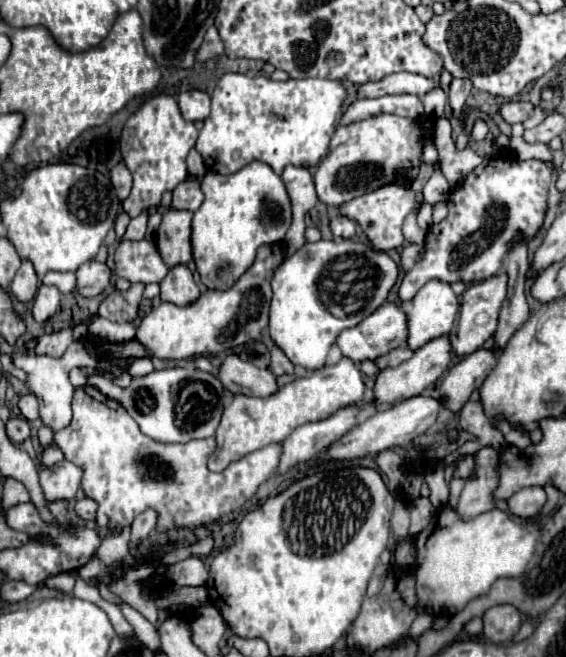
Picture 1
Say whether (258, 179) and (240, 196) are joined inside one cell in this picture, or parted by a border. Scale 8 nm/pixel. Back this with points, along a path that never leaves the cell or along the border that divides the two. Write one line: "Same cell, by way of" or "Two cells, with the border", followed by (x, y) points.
Same cell, by way of (253, 189), (246, 194)

